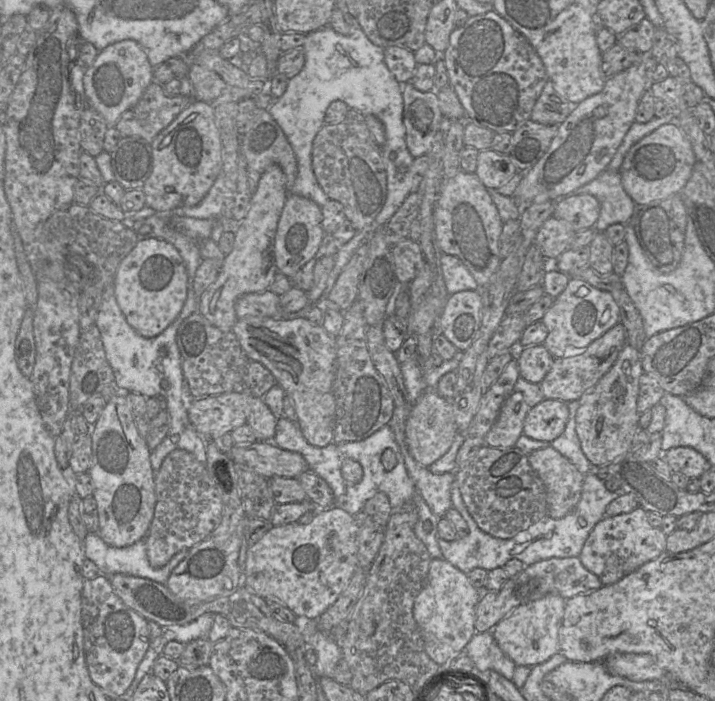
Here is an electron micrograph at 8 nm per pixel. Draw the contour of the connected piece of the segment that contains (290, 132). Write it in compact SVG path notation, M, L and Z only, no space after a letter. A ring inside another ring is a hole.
M343 11L343 13L344 13L344 16L345 16L346 22L351 26L351 33L349 35L342 35L342 34L337 33L329 25L327 25L323 28L320 28L316 31L313 31L313 32L310 32L310 33L306 34L305 43L302 47L303 50L304 50L304 54L305 54L305 64L304 64L302 70L296 76L294 76L292 79L290 79L288 81L287 88L286 88L286 91L284 92L284 94L279 99L275 99L272 102L272 104L270 105L270 107L268 108L269 114L272 116L272 118L276 121L276 123L280 126L283 133L285 134L289 144L292 147L292 150L295 154L295 158L296 158L296 161L297 161L297 168L298 168L297 176L296 176L296 179L294 181L294 184L293 184L293 186L292 186L292 188L289 192L292 193L292 194L296 194L296 195L300 195L300 196L309 198L312 201L314 201L315 203L317 203L320 207L324 206L326 204L326 202L329 200L329 198L324 193L322 188L319 186L319 184L317 182L317 179L314 175L313 169L312 169L312 145L313 145L313 140L314 140L315 136L317 135L317 133L319 132L321 127L324 125L325 112L326 112L328 106L332 102L334 102L336 100L340 100L340 101L344 102L349 107L350 110L356 110L356 111L360 112L363 115L372 114L372 115L376 116L383 123L383 125L385 127L386 141L385 141L385 144L381 147L382 159L383 159L383 162L385 164L386 181L387 181L387 184L386 184L387 185L387 193L386 193L385 203L384 203L381 211L379 212L379 214L376 216L375 220L370 225L368 225L367 227L365 227L364 229L362 229L360 231L357 231L355 233L355 235L350 239L349 242L347 242L347 243L345 243L344 245L341 246L341 249L339 250L339 252L338 252L338 254L335 258L334 267L333 267L333 269L331 270L331 272L329 274L327 284L326 284L326 288L325 288L325 290L322 294L321 299L318 302L320 302L322 299L327 299L328 298L328 295L329 295L331 289L333 288L336 280L338 279L340 273L342 272L344 267L347 265L347 263L350 261L350 259L352 258L352 256L354 255L356 250L359 248L359 246L361 244L363 244L366 240L369 240L371 235L376 230L383 227L391 219L391 217L399 209L399 207L402 205L402 203L404 202L405 198L409 195L409 193L411 193L413 191L417 191L417 187L418 187L418 184L419 184L417 182L417 179L415 178L414 174L411 171L411 165L412 165L412 162L413 162L413 157L410 154L410 152L408 151L406 141L405 141L405 126L403 124L402 85L396 81L393 74L389 71L389 69L387 68L387 66L385 64L385 61L384 61L384 48L381 48L379 46L374 45L366 37L366 35L362 31L361 27L359 26L359 23L357 22L357 20L352 15L350 15L348 13L348 11Z

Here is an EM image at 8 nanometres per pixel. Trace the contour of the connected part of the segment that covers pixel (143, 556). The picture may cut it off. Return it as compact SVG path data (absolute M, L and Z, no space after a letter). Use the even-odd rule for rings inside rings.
M88 533L83 547L85 557L93 561L104 576L125 574L148 578L163 585L189 552L189 549L181 550L166 565L154 568L147 558L145 537L131 546L117 548L106 544L98 533Z

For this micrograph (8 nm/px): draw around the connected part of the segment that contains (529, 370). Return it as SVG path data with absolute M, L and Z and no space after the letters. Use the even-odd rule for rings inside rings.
M544 345L519 348L516 360L520 376L533 384L540 384L550 370L554 357Z

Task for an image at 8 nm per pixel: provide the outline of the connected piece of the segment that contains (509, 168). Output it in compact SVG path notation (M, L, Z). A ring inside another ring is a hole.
M492 149L479 152L475 175L487 190L497 190L516 173L518 170L510 155L499 154Z

